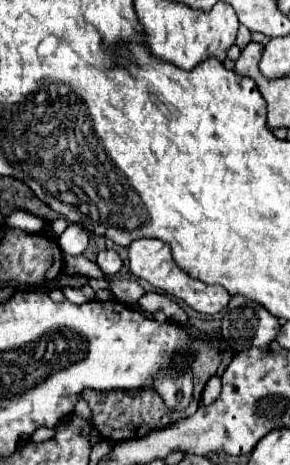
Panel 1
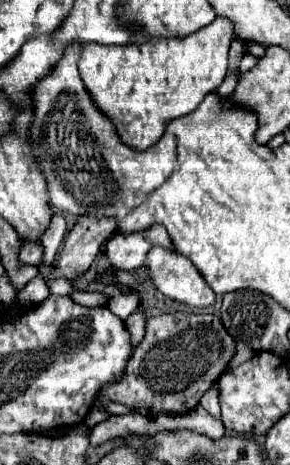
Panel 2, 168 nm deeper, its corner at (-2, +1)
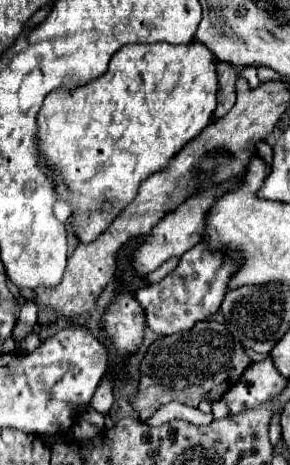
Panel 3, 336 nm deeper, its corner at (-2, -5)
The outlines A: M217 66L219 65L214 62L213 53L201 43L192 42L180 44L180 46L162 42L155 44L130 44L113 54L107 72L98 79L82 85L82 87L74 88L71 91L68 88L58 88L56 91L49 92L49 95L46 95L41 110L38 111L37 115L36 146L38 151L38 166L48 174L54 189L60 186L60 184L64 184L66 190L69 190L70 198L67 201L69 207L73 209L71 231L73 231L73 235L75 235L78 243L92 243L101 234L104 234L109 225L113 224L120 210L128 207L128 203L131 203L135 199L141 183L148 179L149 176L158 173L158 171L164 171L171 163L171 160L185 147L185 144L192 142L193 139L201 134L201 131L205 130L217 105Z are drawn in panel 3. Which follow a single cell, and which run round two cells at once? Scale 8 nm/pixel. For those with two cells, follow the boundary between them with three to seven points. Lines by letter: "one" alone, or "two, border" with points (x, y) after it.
A: one

